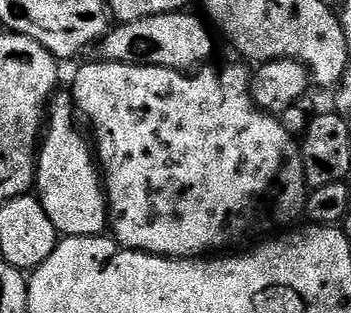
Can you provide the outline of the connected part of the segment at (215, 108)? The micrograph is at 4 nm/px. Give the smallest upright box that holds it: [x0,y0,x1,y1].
[70,61,310,258]

